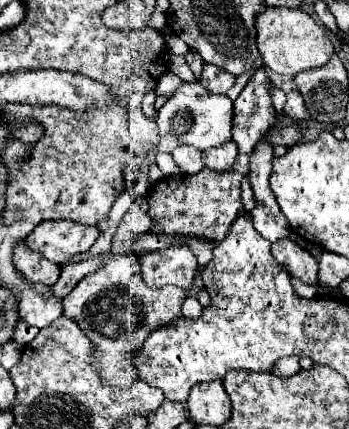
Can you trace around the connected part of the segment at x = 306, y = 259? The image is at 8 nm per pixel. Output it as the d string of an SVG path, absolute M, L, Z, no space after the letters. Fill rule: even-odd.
M285 238L281 242L275 242L271 252L277 258L277 262L281 262L281 266L285 266L285 270L289 270L291 276L295 276L307 284L315 284L319 294L329 294L329 290L321 288L317 282L317 260L297 242Z

